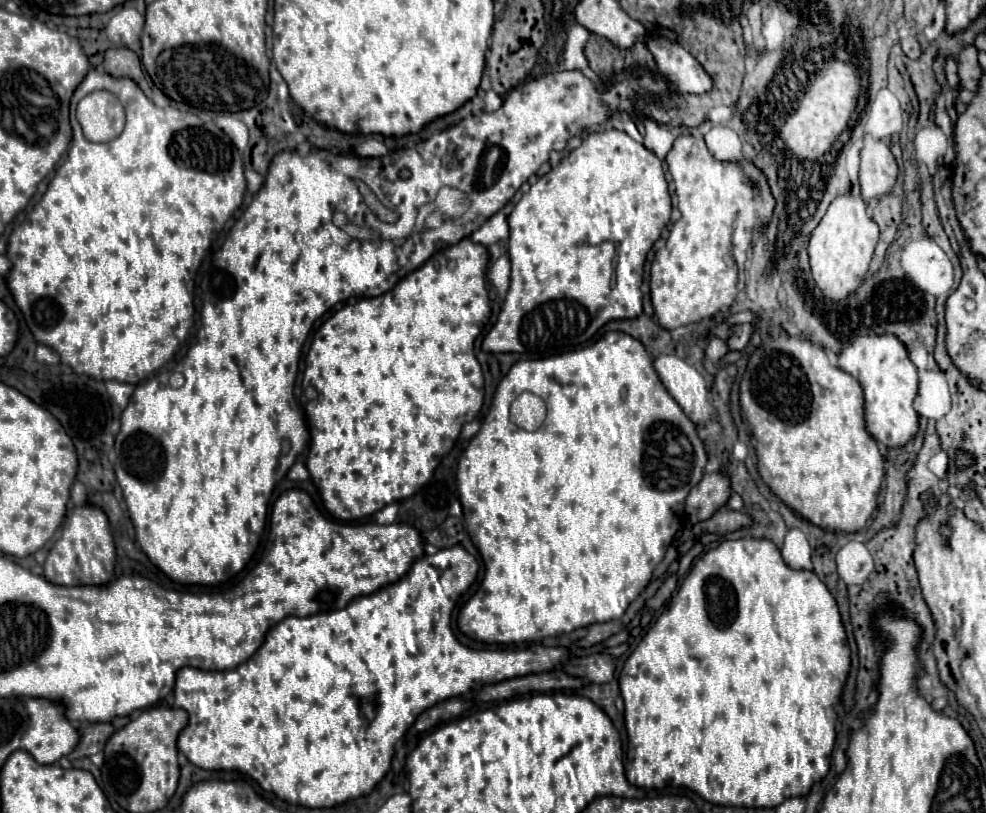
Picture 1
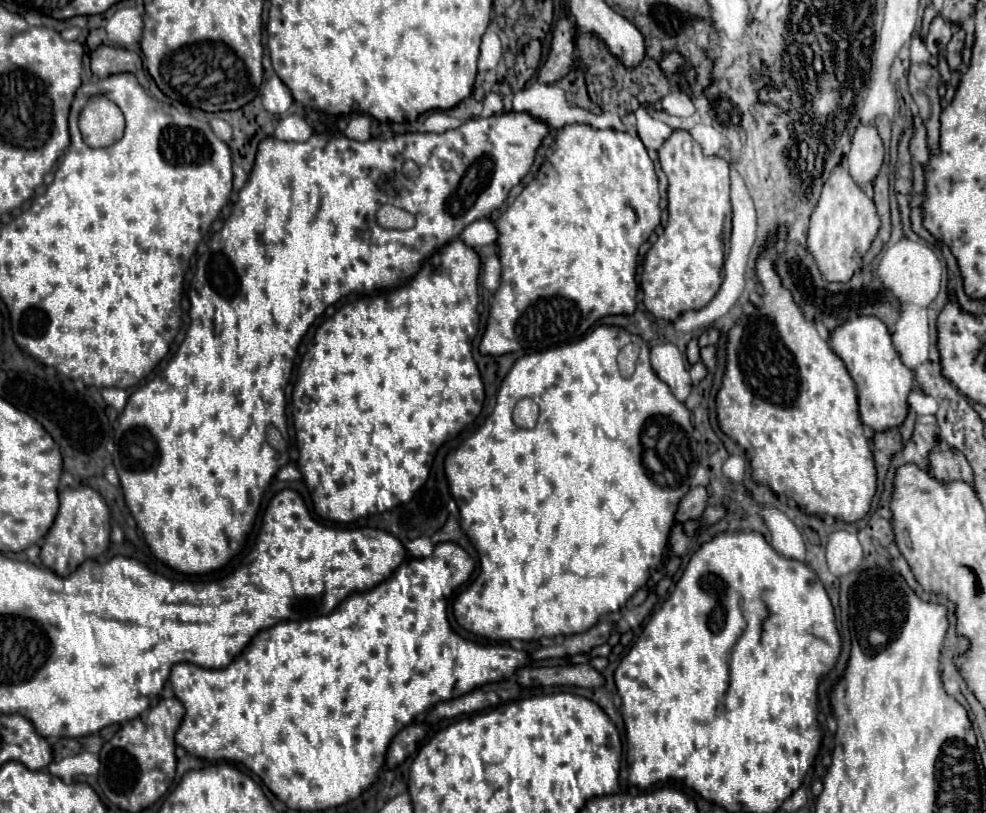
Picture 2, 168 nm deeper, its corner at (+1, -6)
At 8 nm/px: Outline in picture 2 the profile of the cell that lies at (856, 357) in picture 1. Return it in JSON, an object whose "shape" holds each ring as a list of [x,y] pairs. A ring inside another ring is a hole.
{"shape":[[[869,315],[847,319],[845,323],[841,323],[841,327],[837,327],[837,331],[831,331],[829,345],[841,357],[851,379],[857,385],[861,421],[873,431],[885,431],[889,427],[901,425],[907,415],[907,395],[911,391],[913,371],[905,367],[897,357],[885,323]]]}

